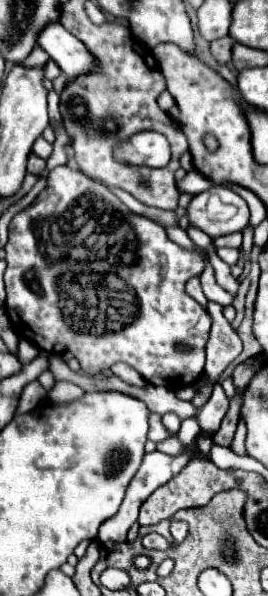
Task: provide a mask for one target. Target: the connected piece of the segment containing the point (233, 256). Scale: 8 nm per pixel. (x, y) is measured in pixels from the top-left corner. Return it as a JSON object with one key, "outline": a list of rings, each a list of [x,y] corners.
{"outline":[[[219,248],[219,250],[217,250],[217,256],[219,256],[223,262],[227,262],[229,266],[233,266],[233,264],[237,264],[241,252],[239,252],[237,248]]]}

